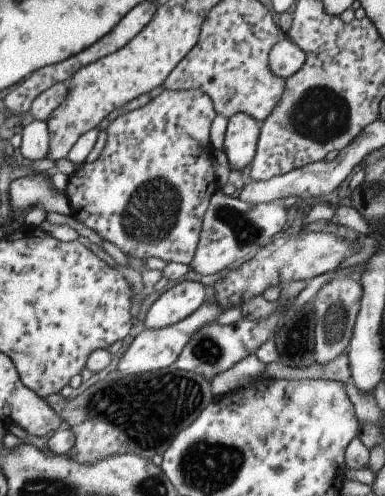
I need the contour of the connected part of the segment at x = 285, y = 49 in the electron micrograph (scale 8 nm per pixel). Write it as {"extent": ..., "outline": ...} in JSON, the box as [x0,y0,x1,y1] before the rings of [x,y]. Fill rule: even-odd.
{"extent":[267,36,305,80],"outline":[[[281,36],[267,54],[267,67],[274,76],[286,80],[302,66],[305,54],[301,48],[294,46],[288,39]]]}

